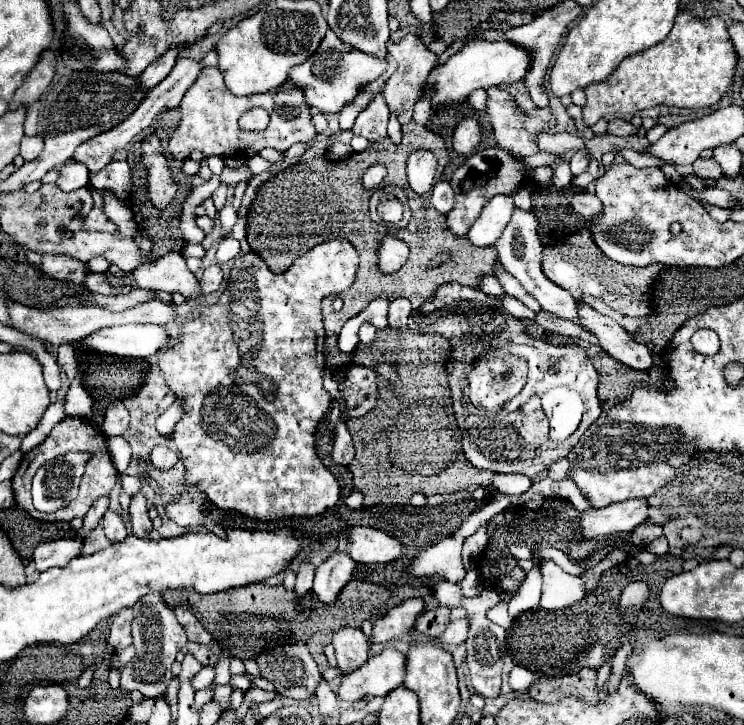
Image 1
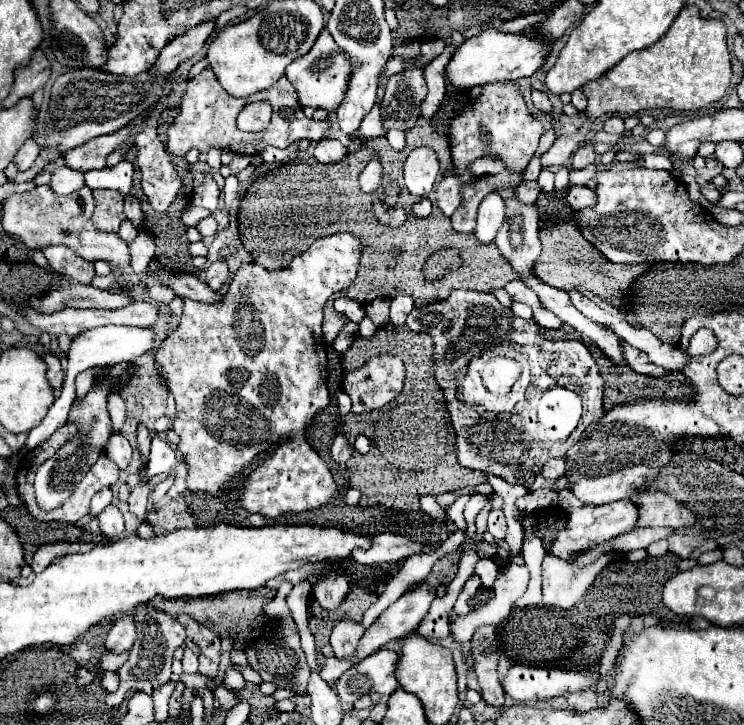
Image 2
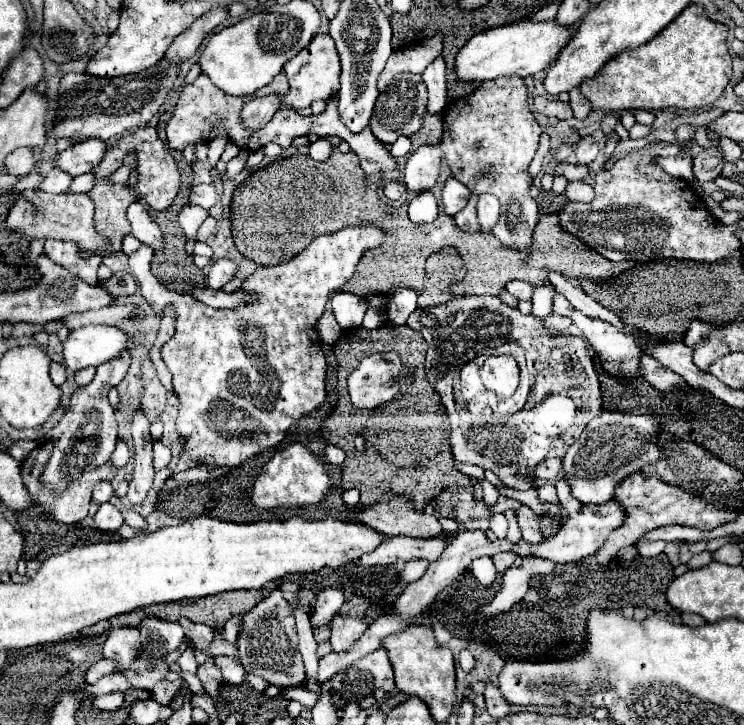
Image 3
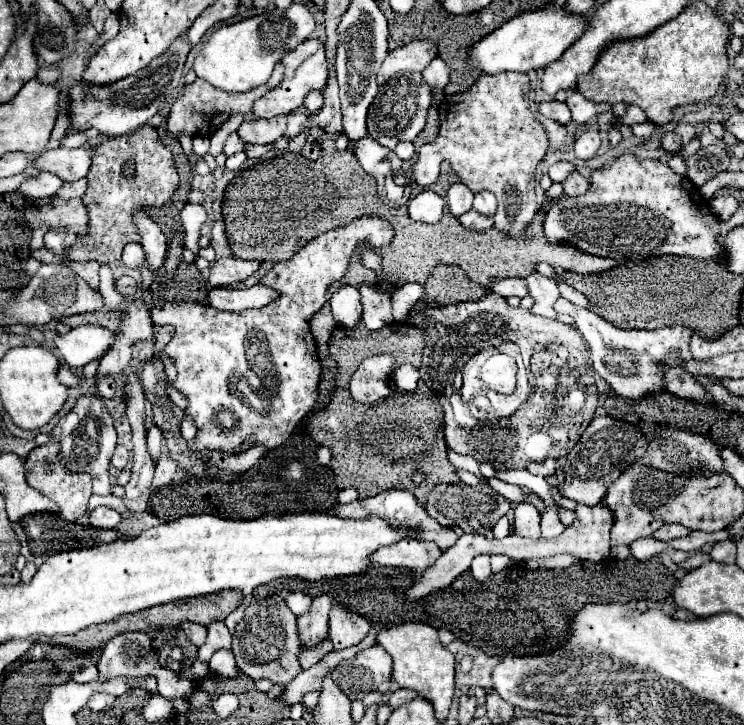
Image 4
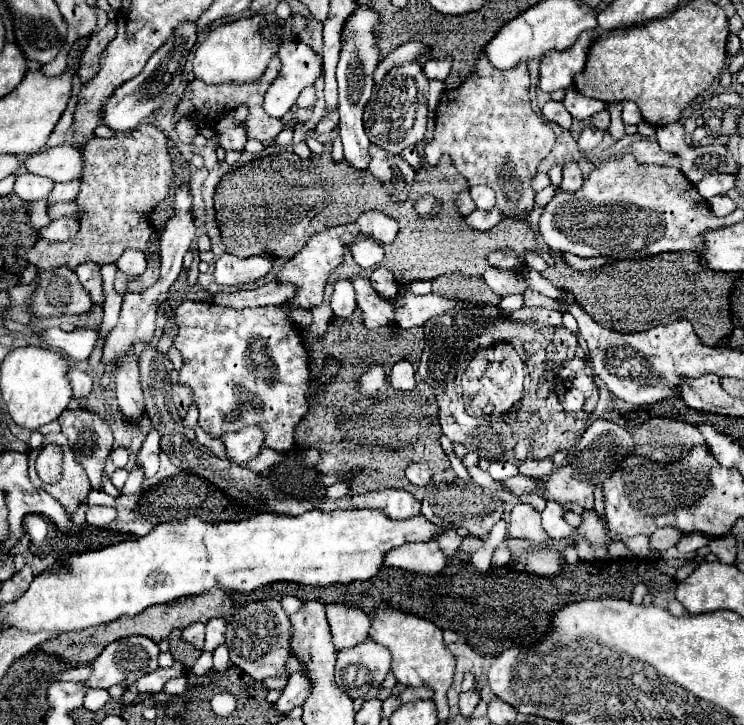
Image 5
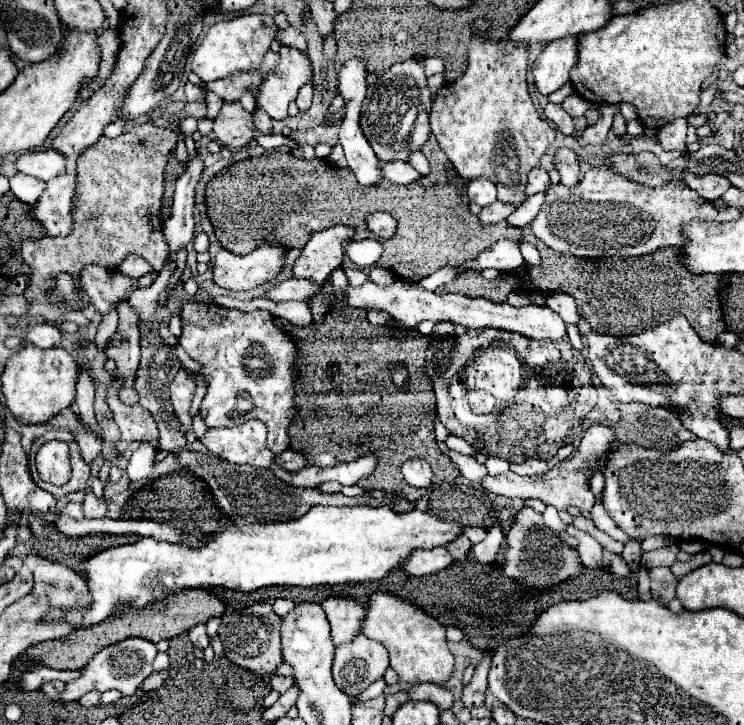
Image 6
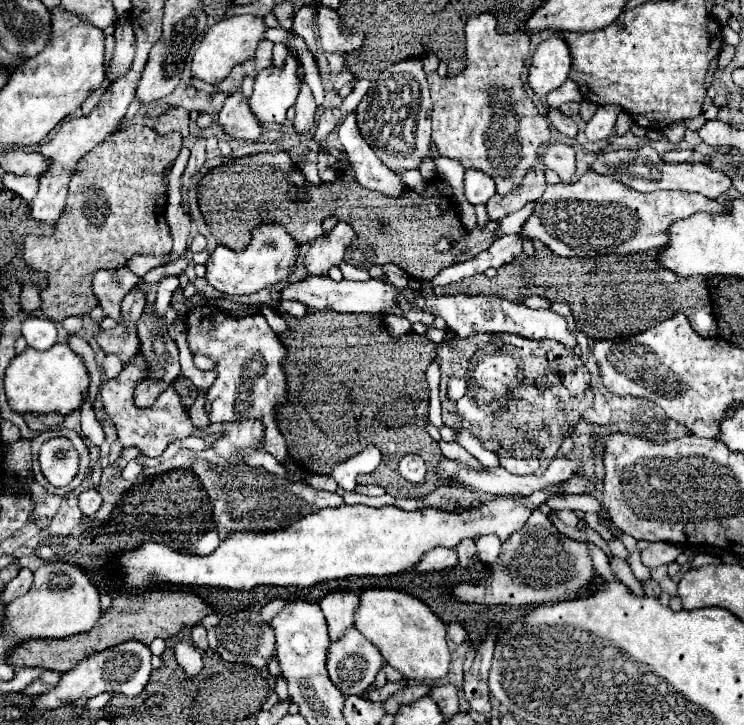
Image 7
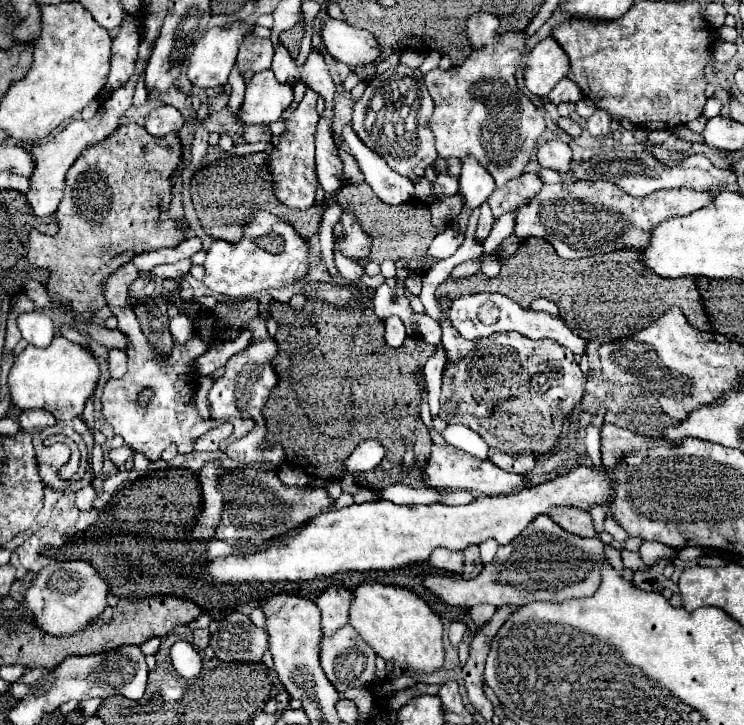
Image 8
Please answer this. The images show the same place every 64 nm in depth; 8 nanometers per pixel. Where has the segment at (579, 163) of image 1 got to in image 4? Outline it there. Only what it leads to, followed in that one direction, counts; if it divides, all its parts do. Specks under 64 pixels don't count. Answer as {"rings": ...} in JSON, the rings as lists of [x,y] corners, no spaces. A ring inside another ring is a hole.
{"rings":[[[588,130],[588,132],[584,132],[582,136],[576,138],[576,150],[574,152],[576,152],[576,156],[580,160],[590,160],[590,158],[596,156],[598,148],[600,148],[598,132],[596,130]]]}

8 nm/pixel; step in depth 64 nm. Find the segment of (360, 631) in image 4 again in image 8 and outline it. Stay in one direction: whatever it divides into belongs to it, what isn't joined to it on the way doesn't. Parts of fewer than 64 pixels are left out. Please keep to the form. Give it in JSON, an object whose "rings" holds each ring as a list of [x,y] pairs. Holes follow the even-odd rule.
{"rings":[[[330,586],[316,598],[316,604],[322,612],[322,630],[326,636],[332,636],[332,632],[350,622],[348,620],[350,602],[352,602],[352,592],[340,586]]]}

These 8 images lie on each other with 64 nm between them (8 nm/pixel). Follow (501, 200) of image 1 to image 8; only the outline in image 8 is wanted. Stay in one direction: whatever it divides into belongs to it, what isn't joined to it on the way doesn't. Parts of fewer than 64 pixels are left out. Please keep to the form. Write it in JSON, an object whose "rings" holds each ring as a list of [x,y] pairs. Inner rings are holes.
{"rings":[[[462,158],[462,174],[460,174],[460,190],[466,198],[468,210],[478,208],[494,190],[494,178],[476,158]]]}

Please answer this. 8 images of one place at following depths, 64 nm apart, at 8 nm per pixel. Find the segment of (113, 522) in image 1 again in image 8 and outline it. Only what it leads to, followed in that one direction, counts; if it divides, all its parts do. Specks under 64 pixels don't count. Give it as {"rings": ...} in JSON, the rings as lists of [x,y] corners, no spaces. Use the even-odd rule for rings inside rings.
{"rings":[[[86,486],[86,488],[78,490],[78,492],[76,492],[76,506],[78,506],[78,510],[90,512],[90,510],[94,508],[96,496],[98,496],[98,494],[96,494],[96,490],[94,490],[92,486]]]}

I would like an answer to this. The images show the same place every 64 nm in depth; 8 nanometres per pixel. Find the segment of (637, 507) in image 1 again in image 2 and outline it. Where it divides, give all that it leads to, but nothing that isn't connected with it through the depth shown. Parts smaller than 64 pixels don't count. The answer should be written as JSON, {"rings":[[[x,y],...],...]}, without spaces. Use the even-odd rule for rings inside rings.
{"rings":[[[562,490],[558,496],[560,496],[560,506],[568,512],[568,526],[558,532],[556,540],[546,550],[562,560],[572,560],[576,554],[592,550],[598,544],[612,540],[624,532],[630,532],[636,526],[638,508],[636,504],[632,504],[632,500],[618,500],[604,506],[586,506],[580,504],[580,500],[570,490]]]}

